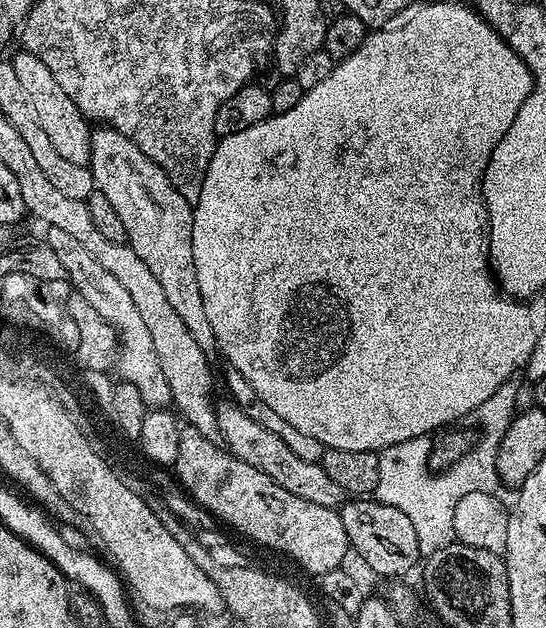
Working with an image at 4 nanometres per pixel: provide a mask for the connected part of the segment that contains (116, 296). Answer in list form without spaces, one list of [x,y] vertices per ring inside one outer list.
[[[46,228],[44,234],[44,243],[52,246],[56,258],[60,258],[60,266],[64,266],[73,291],[80,293],[88,306],[92,306],[92,310],[96,310],[96,314],[100,314],[100,318],[104,318],[116,333],[118,376],[140,390],[147,406],[169,405],[170,387],[164,378],[164,370],[160,370],[160,358],[156,354],[156,346],[152,346],[152,334],[148,334],[148,326],[144,326],[144,318],[140,318],[128,290],[124,290],[121,282],[108,274],[108,270],[104,270],[104,266],[100,266],[100,262],[96,262],[96,258],[92,258],[92,254],[88,254],[88,250],[84,250],[84,246],[80,246],[80,242],[76,242],[76,238],[71,238],[65,230]]]

